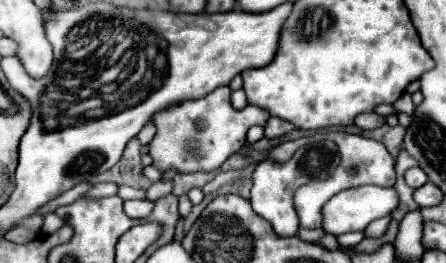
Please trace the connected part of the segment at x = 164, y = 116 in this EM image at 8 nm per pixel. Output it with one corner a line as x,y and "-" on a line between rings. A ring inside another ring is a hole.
220,87
202,97
200,101
184,101
184,105
176,105
168,113
158,113
154,117
156,135
148,143
148,153
152,157
152,165
158,171
176,169
178,173
198,173
198,171
214,171
218,169
230,155
242,151
246,143
246,131
252,125
266,125
270,113
260,107
246,105
244,109
234,109
230,105
230,87
-
190,139
200,143
196,155
188,151

